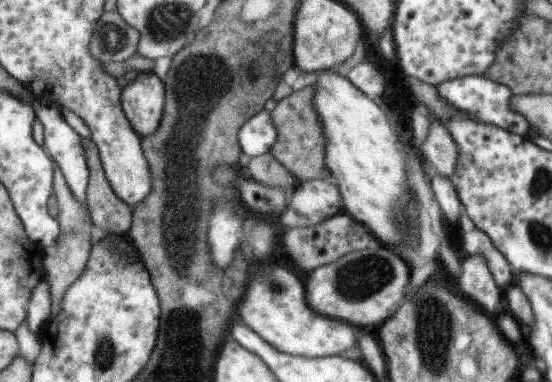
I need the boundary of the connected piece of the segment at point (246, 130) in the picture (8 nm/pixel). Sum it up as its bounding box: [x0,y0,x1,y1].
[238,109,276,157]

